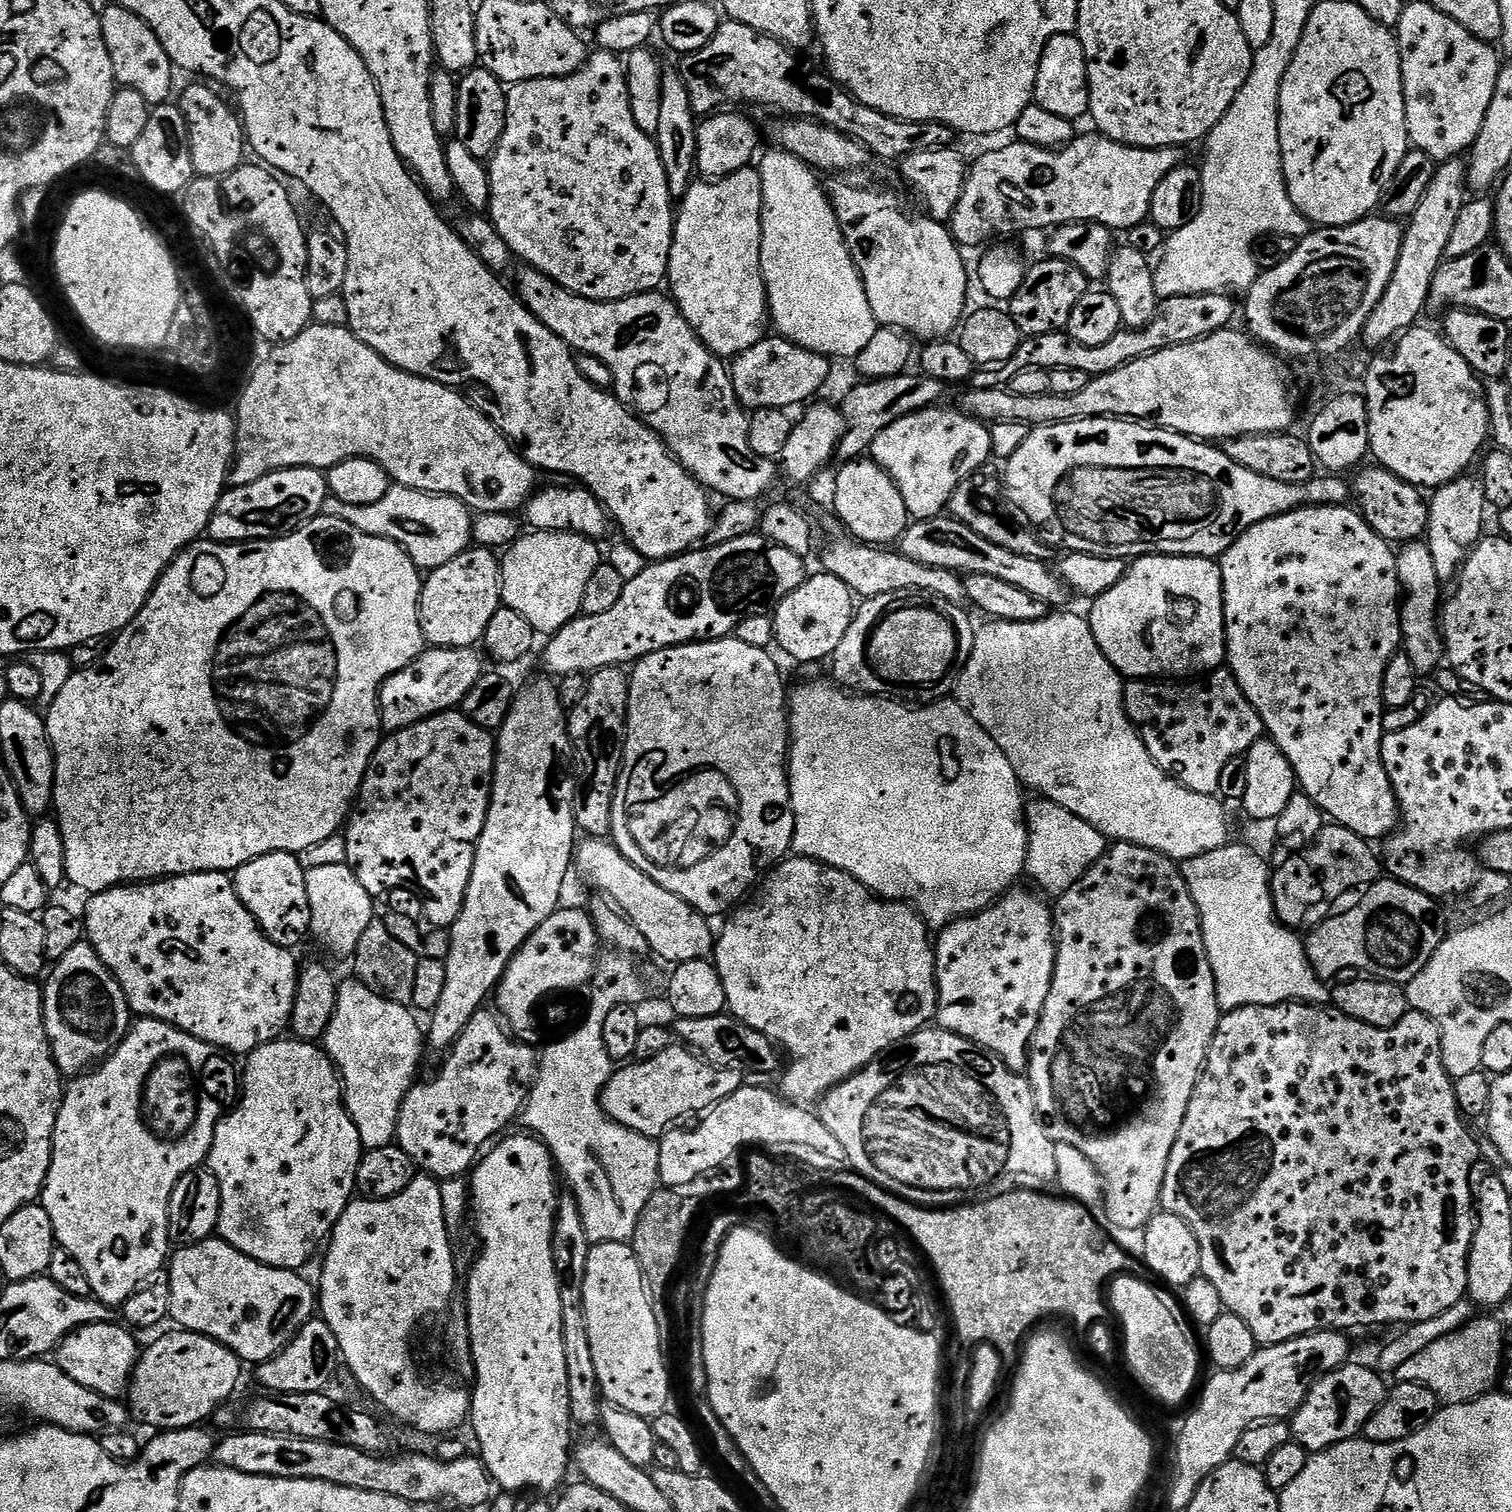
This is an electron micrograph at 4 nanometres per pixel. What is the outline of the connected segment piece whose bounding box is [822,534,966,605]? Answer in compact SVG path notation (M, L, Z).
M847 534L836 536L829 542L828 549L824 552L822 568L823 571L834 574L834 578L842 578L842 582L846 582L846 586L850 586L852 593L860 598L895 592L932 592L935 596L941 596L959 605L963 605L966 600L964 582L957 573L945 568L922 566L906 558L899 550L861 544Z

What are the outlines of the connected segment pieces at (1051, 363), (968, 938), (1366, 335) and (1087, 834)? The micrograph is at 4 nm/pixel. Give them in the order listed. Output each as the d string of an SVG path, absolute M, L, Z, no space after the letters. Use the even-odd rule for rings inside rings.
M1227 292L1163 297L1160 302L1160 309L1147 326L1122 330L1118 334L1114 334L1114 338L1102 342L1102 346L1085 346L1066 330L1024 338L1021 339L1014 358L1010 358L999 367L988 366L983 370L973 371L970 384L972 388L1006 386L1012 381L1014 374L1031 368L1041 368L1048 373L1056 368L1082 370L1082 374L1086 374L1089 378L1110 374L1110 370L1122 370L1122 366L1126 366L1143 356L1151 356L1152 353L1161 352L1170 346L1182 346L1190 342L1198 342L1210 334L1229 327L1233 323L1232 319L1236 316L1236 304L1232 300L1235 299Z
M1009 890L995 904L939 929L937 936L940 937L934 940L936 987L940 993L936 1020L945 1032L973 1040L985 1052L996 1055L1010 1070L1024 1074L1030 1068L1030 1045L1040 1025L1046 998L1050 998L1056 973L1058 933L1049 901L1035 891L1016 891Z
M1463 159L1446 160L1437 167L1426 195L1422 202L1418 202L1418 210L1414 210L1404 228L1404 241L1398 254L1398 266L1394 266L1394 278L1390 278L1386 294L1382 294L1364 327L1362 344L1366 347L1380 348L1387 340L1395 341L1426 312L1434 274L1446 259L1446 245L1450 243L1450 234L1458 222L1458 214L1462 214L1462 206L1469 192L1468 165Z
M1036 798L1033 801L1033 804L1031 801L1026 808L1028 821L1026 872L1029 877L1032 875L1036 879L1035 887L1041 893L1049 892L1044 894L1058 898L1102 859L1110 847L1110 841L1101 832L1094 830L1090 822L1078 818L1078 814L1070 814L1070 810L1058 806L1053 800Z

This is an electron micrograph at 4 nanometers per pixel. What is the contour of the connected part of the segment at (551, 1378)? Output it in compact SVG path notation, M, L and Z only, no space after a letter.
M532 1134L523 1135L505 1135L496 1142L501 1144L493 1143L470 1172L470 1224L472 1220L480 1243L480 1253L468 1272L466 1319L471 1367L476 1368L476 1389L470 1392L470 1426L480 1443L480 1459L505 1493L520 1494L523 1488L537 1488L540 1491L537 1493L548 1494L544 1492L552 1492L565 1483L564 1475L568 1468L570 1472L570 1453L574 1448L574 1425L566 1386L566 1349L562 1347L562 1298L558 1295L552 1250L558 1169L543 1140Z

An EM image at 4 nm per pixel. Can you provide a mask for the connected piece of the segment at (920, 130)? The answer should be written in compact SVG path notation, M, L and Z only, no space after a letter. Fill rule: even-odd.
M725 19L718 26L714 38L710 38L710 42L706 42L706 46L702 46L702 50L679 57L678 71L686 88L686 94L690 96L692 111L700 118L715 113L725 106L735 105L732 104L735 100L745 100L748 104L765 104L766 107L773 108L776 112L784 112L780 114L785 117L814 120L816 123L830 126L842 134L853 136L859 144L868 148L877 161L899 162L905 156L918 154L920 150L943 148L953 143L953 129L948 128L945 124L915 124L912 120L895 120L892 116L882 114L877 108L866 106L851 92L833 83L827 75L824 75L825 77L800 76L799 70L796 69L796 56L797 53L789 50L782 42L778 42L742 22Z

